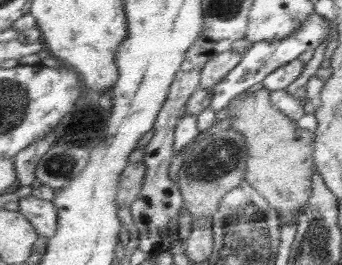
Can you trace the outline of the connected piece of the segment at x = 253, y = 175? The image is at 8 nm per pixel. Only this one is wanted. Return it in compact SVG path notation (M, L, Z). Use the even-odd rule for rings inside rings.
M266 87L249 95L242 93L232 101L232 105L223 114L230 116L231 127L242 131L244 136L247 136L248 144L251 146L246 181L253 188L256 188L264 198L268 199L273 207L280 210L284 223L294 220L298 225L303 217L302 214L306 213L306 208L314 196L315 172L318 171L315 161L317 131L312 132L299 128L297 121L288 118L280 108L274 107L272 100L270 100L272 93Z

